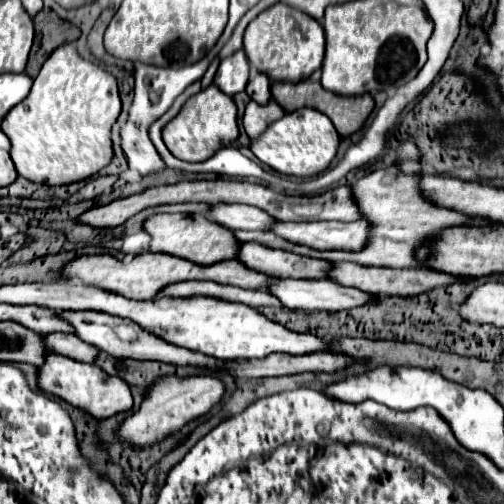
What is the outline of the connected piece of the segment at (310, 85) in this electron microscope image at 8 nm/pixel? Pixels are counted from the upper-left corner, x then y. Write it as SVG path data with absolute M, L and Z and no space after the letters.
M301 80L301 82L271 82L271 94L277 100L279 106L283 106L285 112L293 112L299 108L315 108L319 112L325 112L329 116L329 120L333 122L333 126L337 128L339 136L349 136L353 132L357 132L363 122L367 120L367 116L371 114L375 102L371 100L371 94L361 94L361 96L341 96L335 92L329 92L321 86L321 82L315 80Z

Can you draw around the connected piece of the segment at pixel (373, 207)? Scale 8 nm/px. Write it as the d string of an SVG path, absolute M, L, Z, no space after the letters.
M391 166L385 170L375 170L369 176L361 178L349 186L351 196L353 196L355 204L359 206L363 218L373 226L373 234L369 234L369 246L365 246L365 250L359 250L359 252L351 252L351 250L349 252L315 252L309 246L301 246L301 244L287 242L283 238L277 238L273 232L235 230L233 236L239 242L255 240L269 248L281 248L281 250L289 250L289 252L295 252L301 256L321 258L327 262L355 262L361 266L387 266L387 268L419 268L419 262L415 260L415 248L421 242L431 240L441 230L445 230L449 226L481 226L481 228L493 226L485 218L465 218L459 212L443 210L443 208L437 208L437 206L425 202L419 194L419 178L421 178L421 174L407 176Z

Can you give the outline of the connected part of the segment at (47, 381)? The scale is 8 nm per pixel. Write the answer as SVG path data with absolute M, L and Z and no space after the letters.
M49 354L45 364L39 368L39 388L53 396L63 398L75 408L89 412L97 420L105 420L105 418L111 418L119 412L127 412L133 408L131 388L125 380L105 374L99 366L83 364L73 358L65 358L61 354Z

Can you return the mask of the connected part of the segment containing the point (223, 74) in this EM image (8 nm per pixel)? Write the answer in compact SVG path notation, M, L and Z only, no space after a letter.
M237 50L229 58L221 60L215 74L215 84L229 96L243 92L249 80L249 60L243 50Z

